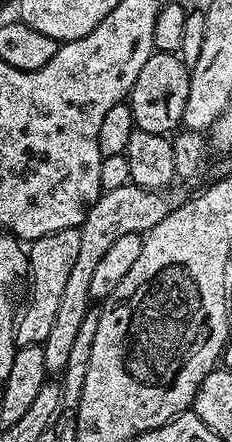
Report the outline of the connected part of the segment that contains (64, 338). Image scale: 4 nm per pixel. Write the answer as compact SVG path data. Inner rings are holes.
M136 183L125 184L119 189L103 192L96 203L90 208L85 220L79 228L80 245L76 254L75 265L72 266L71 276L67 279L63 296L60 298L59 309L56 310L55 321L51 327L51 333L43 344L44 364L47 375L59 375L66 368L69 352L73 347L73 340L77 337L77 331L84 322L84 315L90 307L90 290L93 271L97 263L104 258L109 247L127 234L136 233L143 235L154 229L164 220L172 209L178 209L190 199L191 189L184 184L171 185L165 192L157 189L140 187Z

